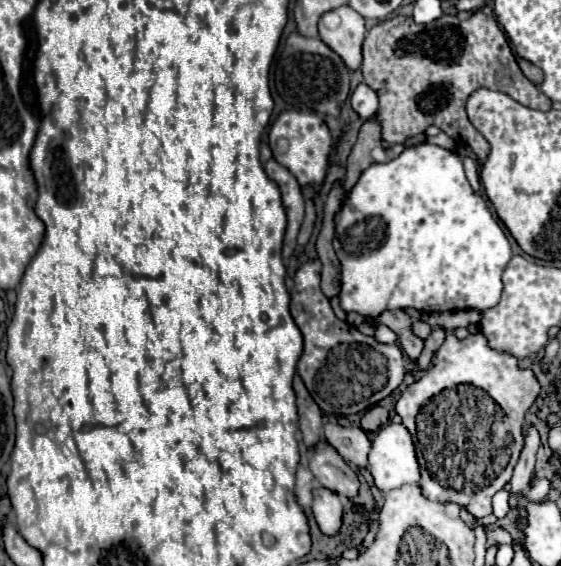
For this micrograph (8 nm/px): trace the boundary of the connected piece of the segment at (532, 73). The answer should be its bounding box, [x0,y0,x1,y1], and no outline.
[517,60,543,86]

